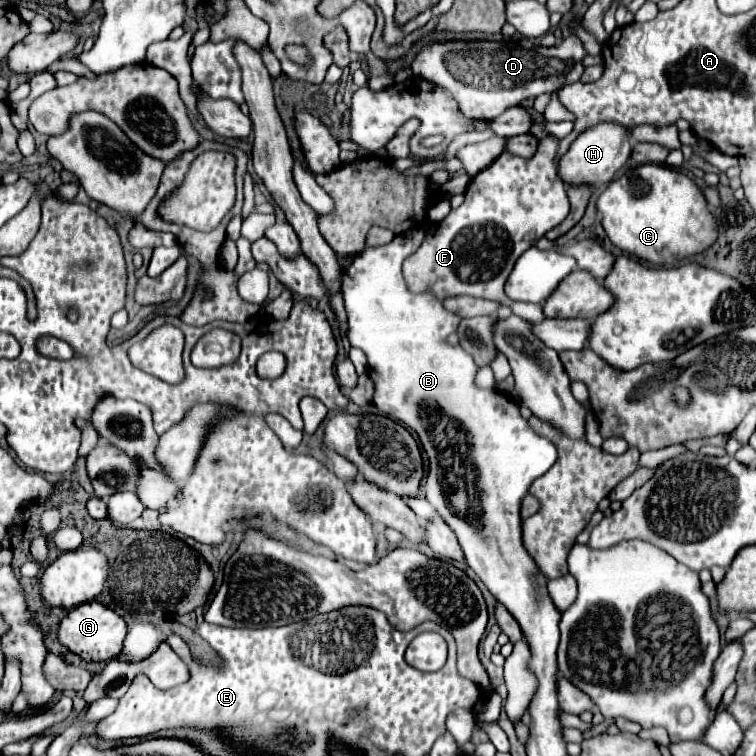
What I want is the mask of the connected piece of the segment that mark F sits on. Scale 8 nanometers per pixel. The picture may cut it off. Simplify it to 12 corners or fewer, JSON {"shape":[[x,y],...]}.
{"shape":[[502,153],[434,223],[404,277],[440,299],[512,303],[514,263],[570,211],[554,169]]}

